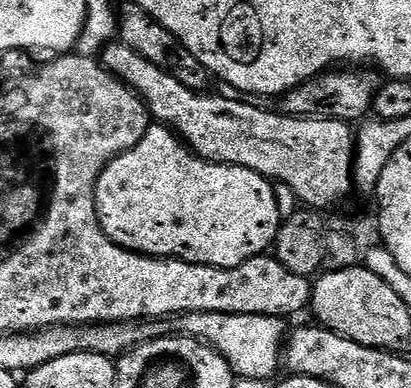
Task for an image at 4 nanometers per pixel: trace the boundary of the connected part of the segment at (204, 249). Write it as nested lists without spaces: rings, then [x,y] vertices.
[[[153,125],[133,149],[121,153],[97,181],[95,208],[101,229],[113,242],[141,255],[183,259],[214,267],[236,267],[270,252],[281,222],[270,179],[244,167],[200,159],[170,127]]]

